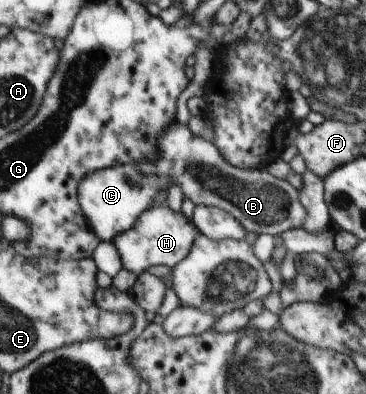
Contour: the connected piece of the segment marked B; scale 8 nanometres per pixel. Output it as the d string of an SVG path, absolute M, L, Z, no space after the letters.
M176 123L160 138L160 152L162 156L156 162L137 163L140 170L147 175L159 176L163 180L171 180L180 184L183 195L192 199L196 205L213 206L232 215L246 231L265 234L268 237L287 231L287 229L301 228L307 209L300 202L298 191L286 180L275 178L267 170L241 169L229 165L217 152L212 141L206 141L191 133L191 129Z

